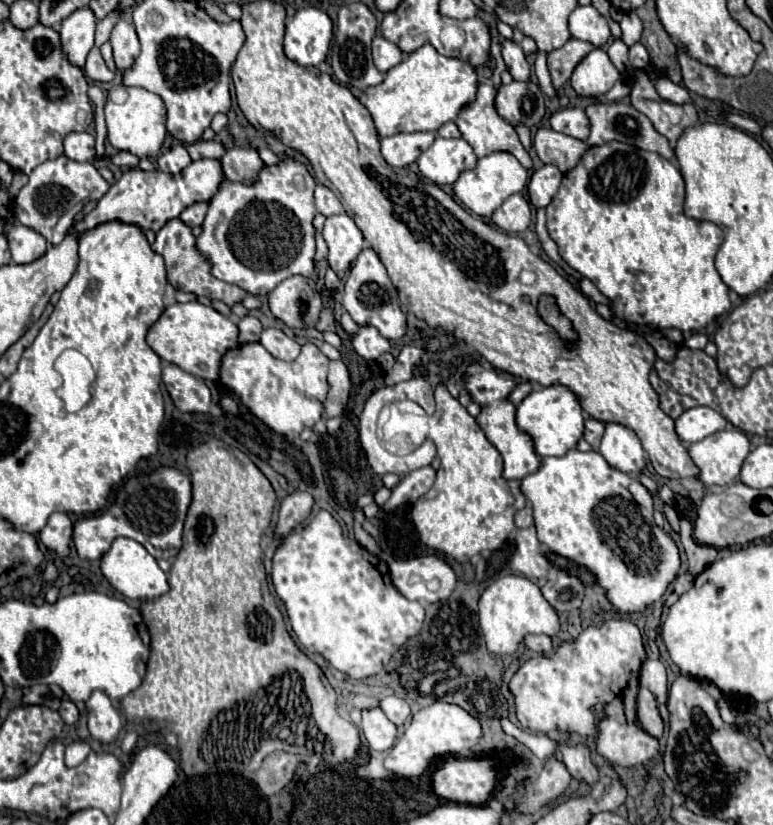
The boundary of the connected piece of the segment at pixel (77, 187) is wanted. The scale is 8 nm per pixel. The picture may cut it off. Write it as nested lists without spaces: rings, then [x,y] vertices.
[[[59,156],[55,160],[43,162],[31,172],[27,186],[23,186],[19,196],[15,198],[13,214],[19,220],[19,224],[41,232],[47,238],[47,242],[59,244],[71,228],[75,216],[83,210],[83,206],[105,196],[109,188],[111,184],[97,172],[97,168],[91,162],[75,162],[67,156]]]

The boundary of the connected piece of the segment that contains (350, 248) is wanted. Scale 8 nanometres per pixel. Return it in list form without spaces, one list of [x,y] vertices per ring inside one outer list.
[[[349,214],[329,216],[323,226],[323,238],[329,246],[329,266],[337,274],[345,274],[351,268],[351,262],[363,250],[363,232]]]

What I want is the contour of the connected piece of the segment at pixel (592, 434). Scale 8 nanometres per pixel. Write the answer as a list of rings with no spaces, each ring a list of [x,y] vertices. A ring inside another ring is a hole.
[[[587,418],[585,420],[585,436],[583,438],[597,450],[599,448],[599,442],[603,438],[603,430],[605,430],[605,424],[603,422],[599,422],[595,418]]]

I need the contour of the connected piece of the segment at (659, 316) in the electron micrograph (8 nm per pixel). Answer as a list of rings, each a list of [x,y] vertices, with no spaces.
[[[607,142],[603,146],[589,148],[585,152],[585,156],[581,158],[581,162],[563,176],[559,192],[555,194],[553,202],[547,206],[547,230],[549,230],[549,236],[559,246],[559,256],[571,268],[575,268],[581,276],[589,278],[605,298],[609,298],[611,312],[617,318],[623,318],[623,320],[637,324],[637,326],[651,326],[657,330],[677,328],[681,332],[699,332],[707,324],[715,322],[719,316],[723,316],[731,310],[729,288],[723,284],[721,276],[715,270],[715,254],[717,254],[719,246],[723,244],[723,230],[713,222],[699,222],[699,220],[687,218],[683,212],[683,200],[685,200],[685,180],[683,180],[681,172],[669,160],[661,158],[655,152],[645,152],[645,150],[639,150],[635,146],[627,146],[623,142]]]

